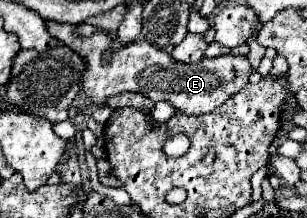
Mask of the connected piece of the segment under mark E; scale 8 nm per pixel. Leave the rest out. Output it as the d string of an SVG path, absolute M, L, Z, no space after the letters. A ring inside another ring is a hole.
M46 20L48 34L70 50L80 54L86 62L86 72L82 76L82 86L86 96L94 104L104 104L106 98L120 92L140 92L152 100L166 100L178 112L188 116L206 114L222 106L232 94L240 92L252 74L248 58L242 56L218 56L218 58L202 58L196 64L180 64L168 52L152 46L150 42L130 42L122 46L112 38L112 34L98 30L92 36L84 38L76 32L74 24L60 24L54 20ZM104 52L110 52L110 62L104 60Z

